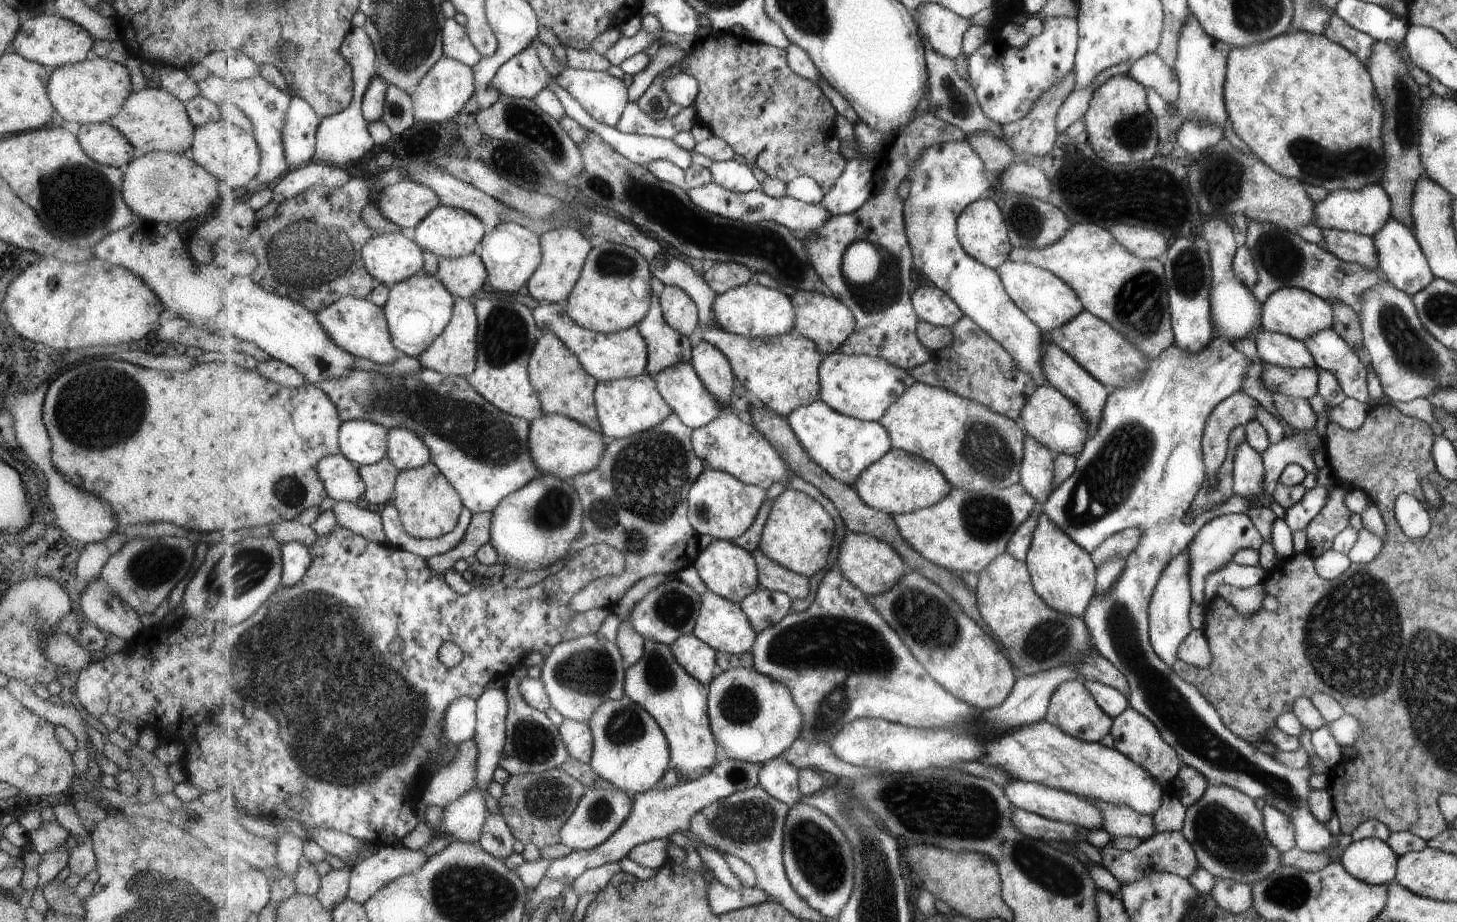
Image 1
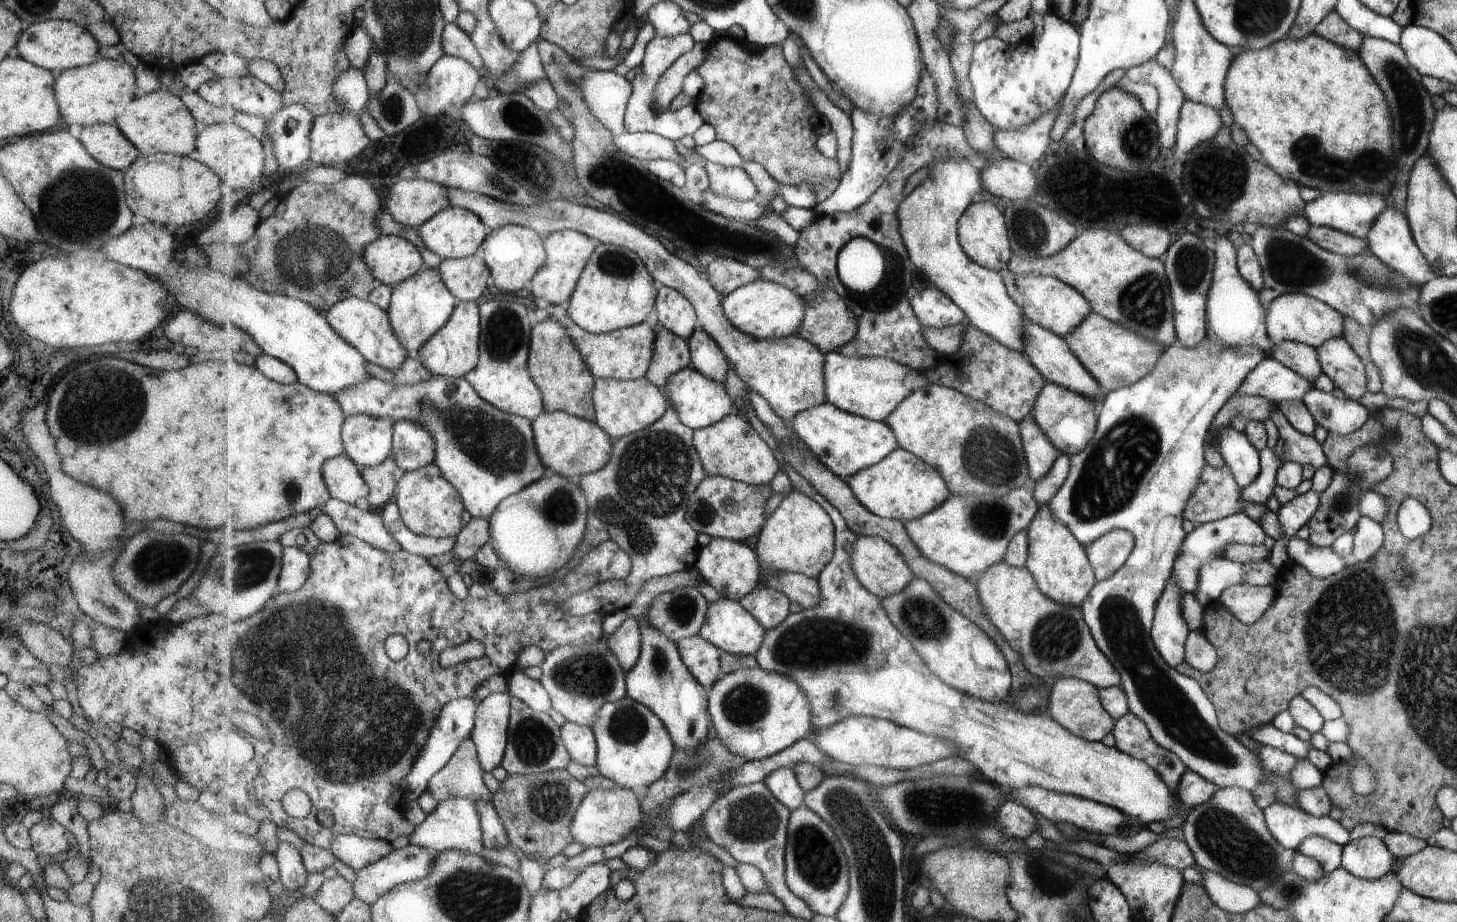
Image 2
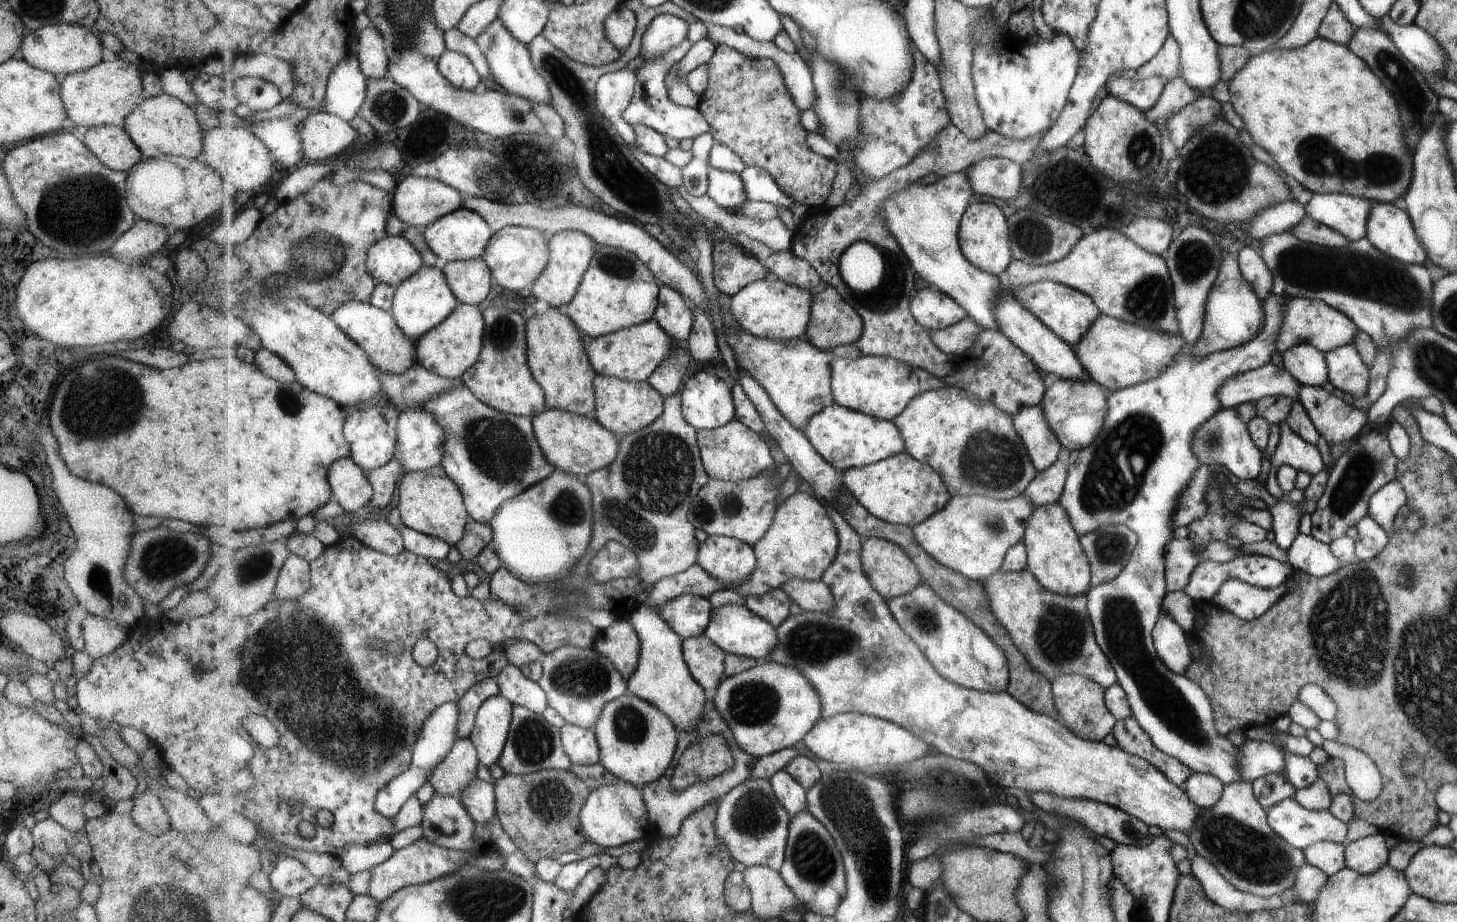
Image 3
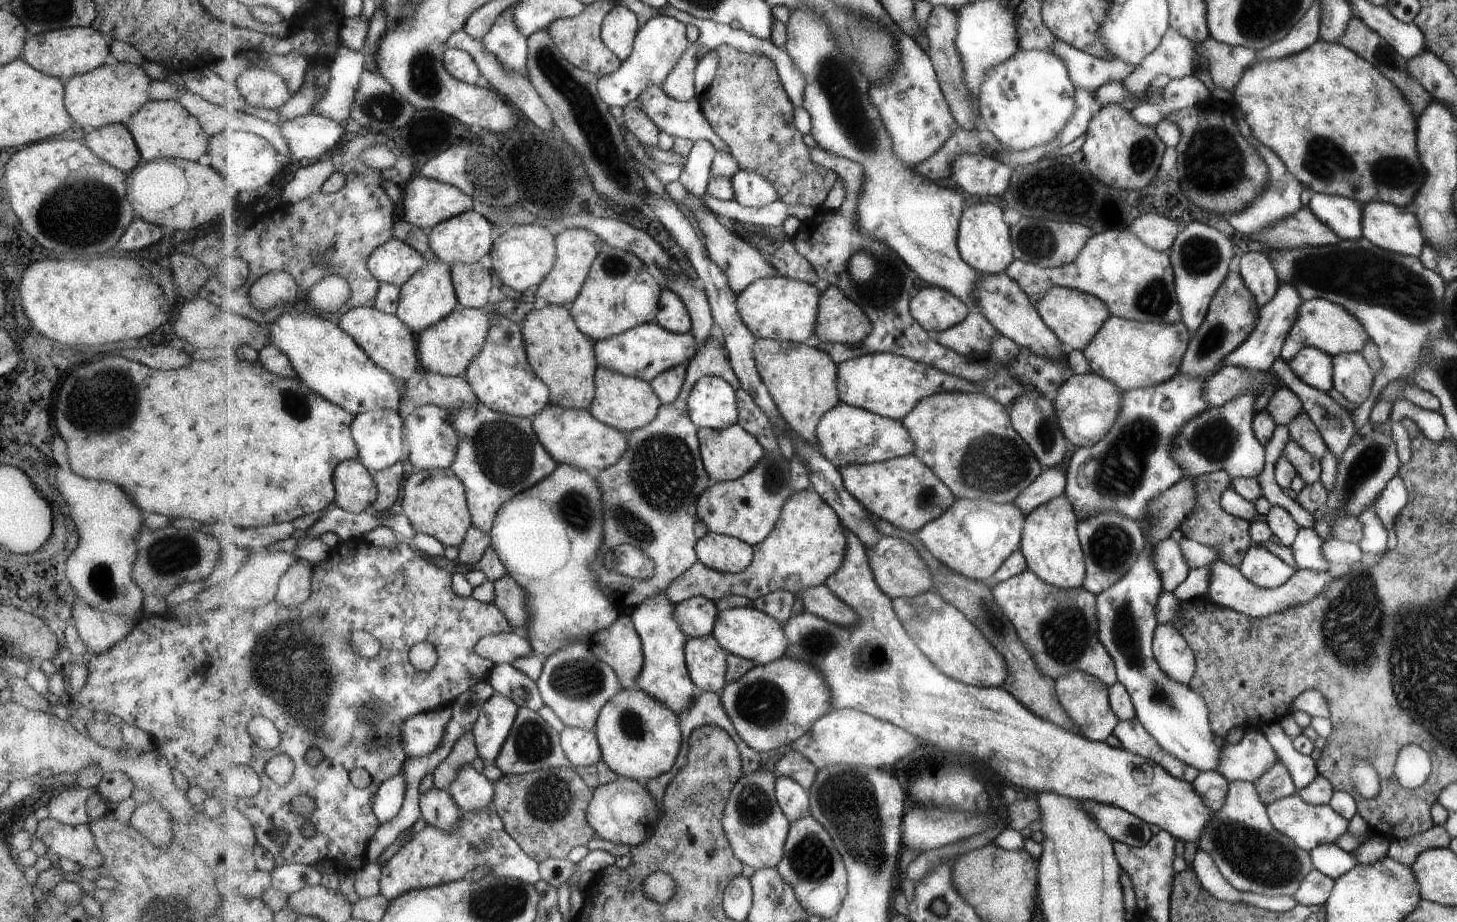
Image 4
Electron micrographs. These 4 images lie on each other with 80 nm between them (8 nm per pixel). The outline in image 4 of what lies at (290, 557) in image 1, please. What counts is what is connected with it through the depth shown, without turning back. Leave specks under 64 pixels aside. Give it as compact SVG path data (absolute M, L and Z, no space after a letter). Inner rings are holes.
M297 560L279 583L274 600L285 608L303 605L313 593L312 571L313 566Z

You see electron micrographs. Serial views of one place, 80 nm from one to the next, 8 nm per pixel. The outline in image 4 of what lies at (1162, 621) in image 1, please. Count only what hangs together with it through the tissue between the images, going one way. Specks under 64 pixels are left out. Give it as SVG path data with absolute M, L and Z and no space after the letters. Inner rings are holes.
M1169 623L1157 626L1153 634L1154 659L1173 682L1187 685L1195 672L1193 651L1177 628Z

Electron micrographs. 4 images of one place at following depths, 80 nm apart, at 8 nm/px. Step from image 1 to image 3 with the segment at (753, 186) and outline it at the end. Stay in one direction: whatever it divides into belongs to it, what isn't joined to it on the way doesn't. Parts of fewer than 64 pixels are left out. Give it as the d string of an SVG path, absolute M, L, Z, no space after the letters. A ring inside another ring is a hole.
M710 166L710 187L708 195L720 206L728 209L746 203L743 179L740 173L722 171Z

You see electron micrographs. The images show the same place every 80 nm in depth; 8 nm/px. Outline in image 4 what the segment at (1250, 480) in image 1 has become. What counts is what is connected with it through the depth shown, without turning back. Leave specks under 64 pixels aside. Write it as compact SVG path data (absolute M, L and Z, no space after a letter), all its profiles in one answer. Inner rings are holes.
M1243 391L1235 398L1219 406L1208 406L1196 417L1185 421L1174 436L1171 460L1180 466L1186 477L1196 477L1205 473L1225 471L1230 478L1257 477L1265 466L1265 450L1251 431L1256 396L1259 394Z

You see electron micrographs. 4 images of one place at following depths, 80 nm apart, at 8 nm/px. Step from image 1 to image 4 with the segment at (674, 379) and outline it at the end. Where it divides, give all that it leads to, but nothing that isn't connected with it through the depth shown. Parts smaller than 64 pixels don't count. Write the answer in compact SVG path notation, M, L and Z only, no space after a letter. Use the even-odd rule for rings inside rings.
M707 375L688 400L692 421L699 427L723 430L739 422L737 389L724 378Z

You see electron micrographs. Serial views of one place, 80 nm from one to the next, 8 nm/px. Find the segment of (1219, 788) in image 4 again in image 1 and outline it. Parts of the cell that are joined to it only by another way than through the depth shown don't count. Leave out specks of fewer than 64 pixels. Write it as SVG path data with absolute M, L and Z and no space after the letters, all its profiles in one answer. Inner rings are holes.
M1182 765L1174 780L1163 786L1164 792L1177 798L1184 807L1197 802L1206 792L1207 787L1206 778L1199 771L1187 765Z

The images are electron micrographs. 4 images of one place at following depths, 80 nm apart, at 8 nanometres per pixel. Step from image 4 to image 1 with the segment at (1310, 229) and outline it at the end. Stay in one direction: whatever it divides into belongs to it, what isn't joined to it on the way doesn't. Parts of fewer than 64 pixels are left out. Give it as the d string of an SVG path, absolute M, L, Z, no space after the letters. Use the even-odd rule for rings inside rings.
M1322 229L1322 246L1337 258L1357 263L1365 268L1377 267L1377 250L1374 238L1337 229Z

